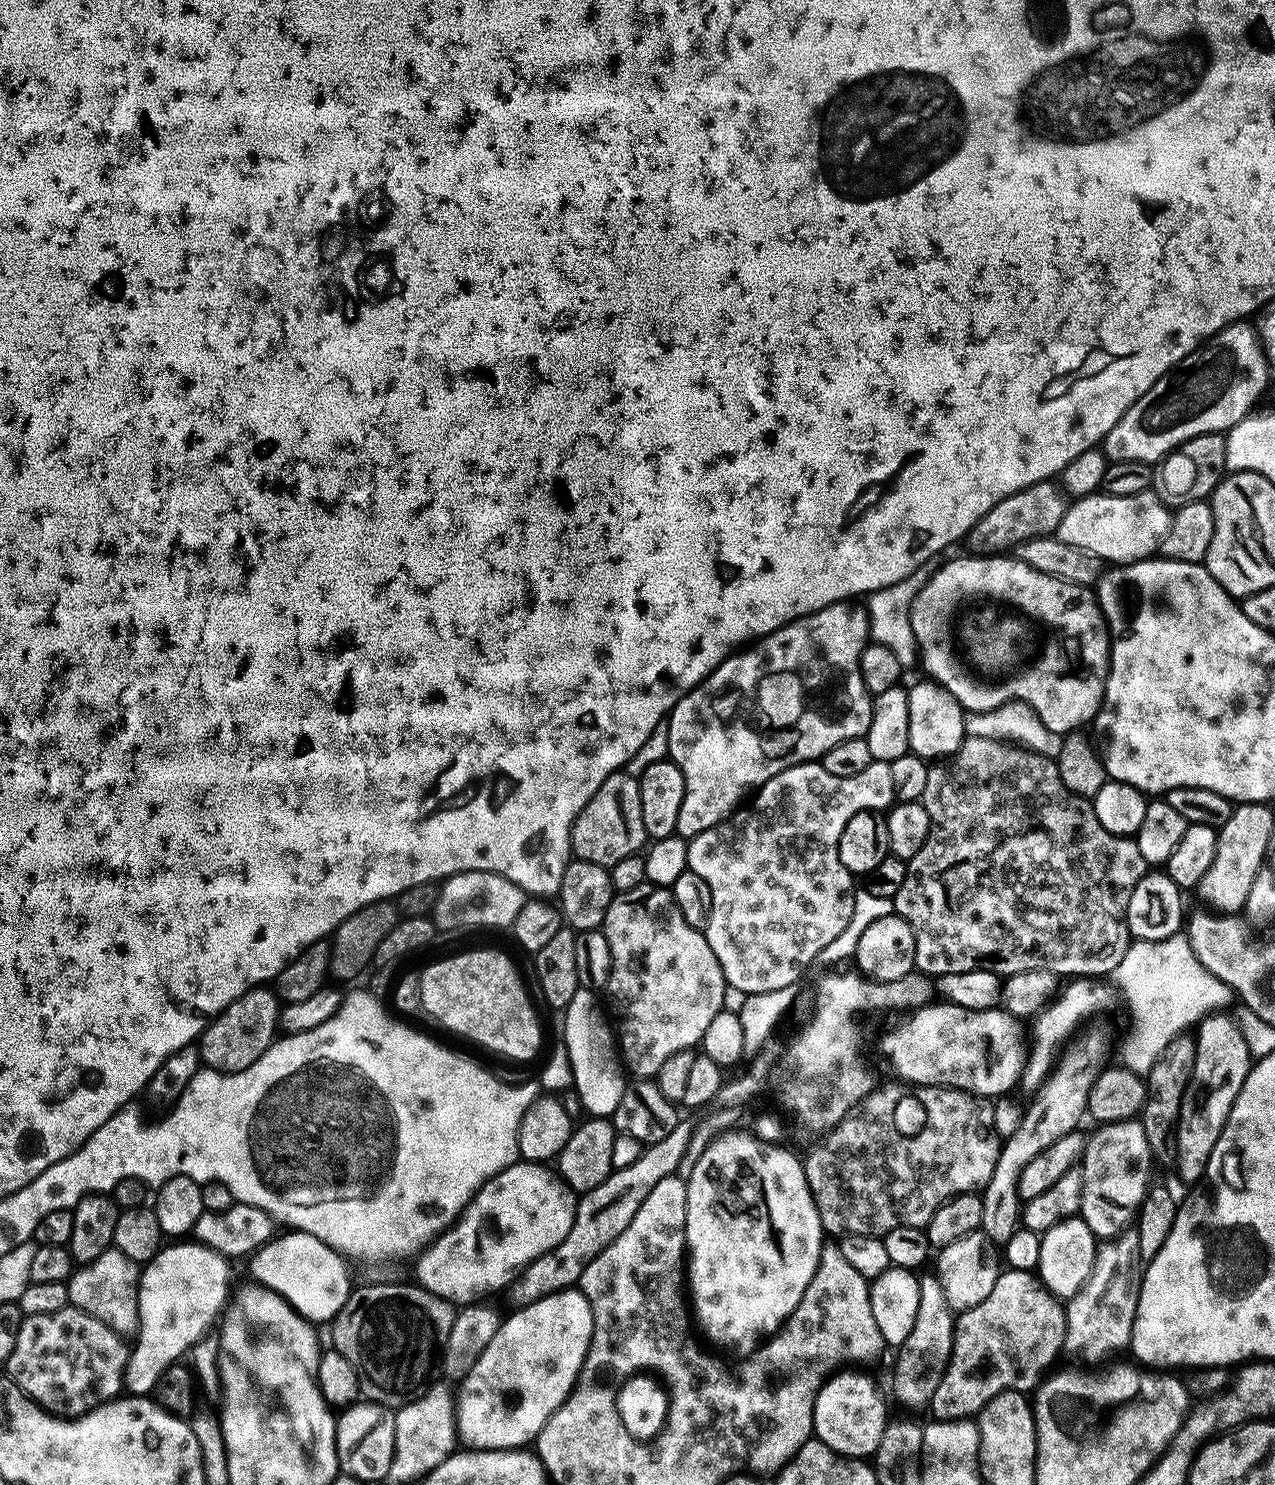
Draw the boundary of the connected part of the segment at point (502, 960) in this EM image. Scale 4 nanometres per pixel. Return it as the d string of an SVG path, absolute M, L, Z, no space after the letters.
M476 948L473 952L460 952L457 956L448 956L445 960L436 960L425 972L419 973L420 999L423 1011L429 1012L438 1023L492 1052L501 1052L512 1060L532 1060L540 1048L540 1020L536 1017L536 1008L520 981L520 972L516 964L504 952L496 948Z

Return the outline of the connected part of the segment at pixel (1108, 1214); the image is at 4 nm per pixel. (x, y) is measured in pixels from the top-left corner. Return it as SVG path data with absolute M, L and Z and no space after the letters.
M1139 1119L1115 1120L1112 1124L1100 1124L1097 1129L1092 1137L1087 1137L1078 1168L1082 1178L1078 1215L1098 1238L1112 1238L1120 1224L1133 1217L1133 1210L1143 1200L1152 1152Z

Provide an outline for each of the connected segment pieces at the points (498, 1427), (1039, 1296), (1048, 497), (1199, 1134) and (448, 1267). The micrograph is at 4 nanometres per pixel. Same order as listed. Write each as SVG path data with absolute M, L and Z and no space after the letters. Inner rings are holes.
M569 1290L566 1292L555 1292L546 1298L542 1298L538 1302L534 1302L525 1308L516 1308L513 1316L509 1320L505 1319L501 1323L500 1329L494 1334L492 1341L486 1346L486 1350L482 1350L482 1354L478 1358L478 1362L474 1362L474 1366L468 1375L464 1377L459 1385L460 1396L454 1400L454 1432L465 1449L468 1450L520 1450L525 1446L531 1445L535 1441L536 1436L542 1430L542 1426L546 1426L546 1422L552 1416L553 1412L560 1409L560 1403L572 1393L572 1388L576 1384L576 1380L580 1376L580 1368L584 1364L584 1359L588 1353L588 1347L592 1341L592 1311L586 1302L586 1298L579 1290Z
M1015 1270L1001 1271L994 1282L994 1290L990 1290L990 1294L986 1294L986 1298L982 1298L982 1302L978 1302L978 1306L967 1308L965 1312L959 1313L955 1317L952 1330L952 1353L950 1354L950 1362L948 1363L948 1369L942 1374L942 1382L938 1382L938 1390L934 1390L934 1398L930 1405L930 1412L933 1412L931 1415L938 1420L963 1420L965 1418L975 1417L986 1406L986 1402L990 1402L999 1392L1011 1390L1025 1394L1031 1393L1045 1375L1043 1372L1051 1364L1052 1359L1059 1352L1062 1352L1064 1348L1064 1336L1067 1332L1068 1318L1065 1305L1045 1286L1039 1275L1033 1274L1032 1272L1017 1272Z
M1052 482L1035 484L1026 490L1016 492L1010 498L998 502L994 510L990 510L980 519L966 537L966 545L973 557L999 556L1009 550L1019 549L1021 544L1028 540L1035 540L1038 536L1051 536L1056 527L1062 522L1066 507L1060 498L1061 493L1057 485ZM1060 495L1060 496L1059 496ZM1012 548L1012 549L1008 549Z
M1209 1014L1200 1021L1196 1038L1196 1061L1192 1071L1192 1080L1188 1083L1188 1089L1184 1091L1182 1106L1180 1107L1180 1119L1177 1120L1174 1129L1174 1156L1176 1152L1176 1172L1180 1180L1188 1186L1196 1186L1204 1180L1204 1172L1210 1162L1210 1154L1226 1126L1226 1118L1230 1118L1230 1110L1242 1090L1242 1082L1246 1082L1250 1057L1248 1047L1240 1033L1240 1027L1235 1019L1228 1014Z
M517 1162L503 1168L497 1176L487 1180L473 1196L454 1227L440 1233L423 1252L419 1253L420 1287L452 1301L456 1306L472 1306L487 1292L507 1289L510 1281L542 1254L557 1248L570 1234L570 1226L576 1217L577 1193L573 1192L551 1167L540 1162Z

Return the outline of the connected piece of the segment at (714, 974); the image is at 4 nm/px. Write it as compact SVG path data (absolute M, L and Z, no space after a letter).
M645 882L638 885L634 890L616 892L610 902L610 906L606 910L602 931L606 942L610 942L610 954L612 955L612 969L610 970L606 995L608 995L609 1002L612 1003L612 1012L616 1015L614 1035L618 1041L618 1051L629 1073L636 1072L632 1074L640 1078L655 1077L656 1071L660 1069L662 1062L666 1062L666 1058L670 1054L680 1052L683 1048L693 1049L703 1041L706 1034L706 1026L710 1026L714 1014L718 1014L725 1007L724 988L726 989L726 981L724 979L724 971L718 962L718 958L714 958L714 950L710 950L710 942L707 935L701 929L690 926L690 922L686 922L686 918L682 918L682 910L678 910L676 900L669 889L654 884Z

